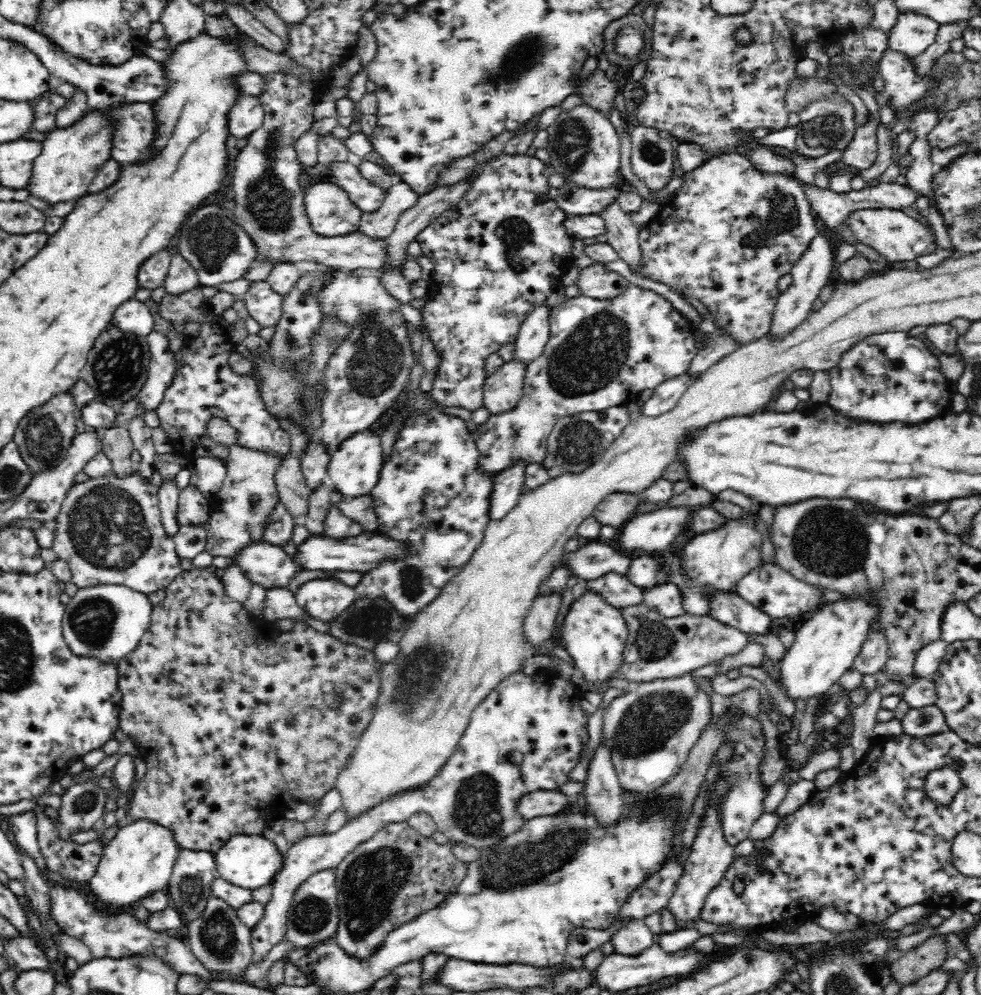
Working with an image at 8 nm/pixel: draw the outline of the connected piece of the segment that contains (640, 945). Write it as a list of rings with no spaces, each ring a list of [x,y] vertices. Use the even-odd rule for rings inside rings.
[[[632,919],[620,926],[610,941],[614,946],[614,954],[636,957],[654,946],[655,938],[644,919]]]

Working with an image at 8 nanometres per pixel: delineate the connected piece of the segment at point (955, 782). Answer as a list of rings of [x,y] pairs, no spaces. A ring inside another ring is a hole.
[[[950,766],[931,771],[925,779],[926,795],[938,804],[948,805],[961,787],[957,772]]]

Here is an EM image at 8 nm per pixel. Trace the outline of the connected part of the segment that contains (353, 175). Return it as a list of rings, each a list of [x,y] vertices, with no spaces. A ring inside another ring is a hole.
[[[328,162],[332,180],[343,188],[350,200],[364,213],[373,213],[382,206],[386,189],[380,188],[361,175],[359,167],[350,162]]]

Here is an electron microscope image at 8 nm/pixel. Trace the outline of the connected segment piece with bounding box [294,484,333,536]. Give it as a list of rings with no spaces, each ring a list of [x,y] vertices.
[[[320,486],[314,494],[311,494],[308,502],[308,510],[304,516],[296,517],[295,526],[305,527],[312,536],[324,536],[326,520],[333,504],[330,502],[331,486]]]

